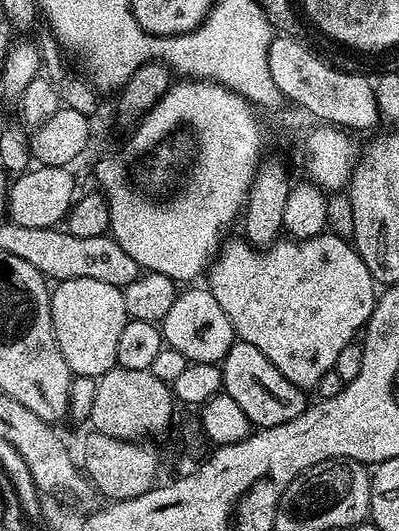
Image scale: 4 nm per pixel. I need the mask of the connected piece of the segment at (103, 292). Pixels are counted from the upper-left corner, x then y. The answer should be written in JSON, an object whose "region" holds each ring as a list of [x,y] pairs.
{"region":[[[71,278],[59,281],[51,293],[55,342],[76,378],[98,379],[116,368],[117,339],[121,339],[121,331],[128,320],[123,289],[98,279]]]}

